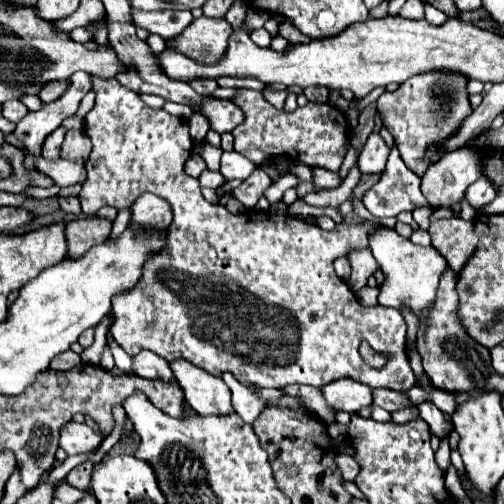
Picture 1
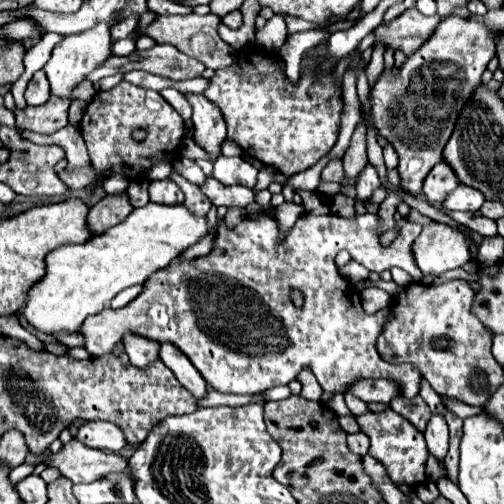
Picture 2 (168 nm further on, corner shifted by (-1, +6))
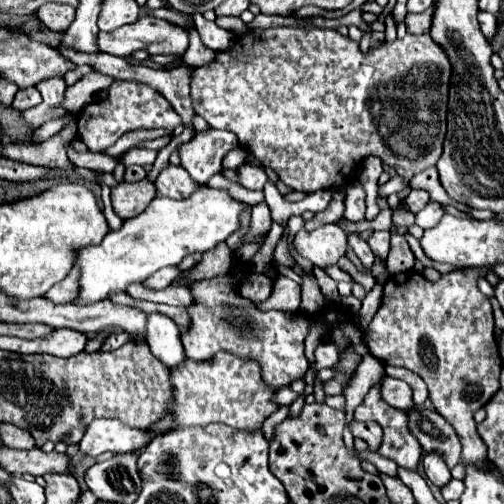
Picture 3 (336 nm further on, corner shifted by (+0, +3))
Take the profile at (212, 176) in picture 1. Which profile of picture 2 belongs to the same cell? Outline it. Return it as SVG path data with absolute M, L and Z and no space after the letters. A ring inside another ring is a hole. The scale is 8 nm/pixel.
M220 156L214 162L212 176L222 184L244 184L248 188L256 184L256 168L244 158Z

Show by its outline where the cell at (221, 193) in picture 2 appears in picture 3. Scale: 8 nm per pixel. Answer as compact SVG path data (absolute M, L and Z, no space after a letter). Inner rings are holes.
M169 165L159 173L155 179L157 197L171 197L171 199L187 199L191 193L195 193L201 185L195 183L183 167Z

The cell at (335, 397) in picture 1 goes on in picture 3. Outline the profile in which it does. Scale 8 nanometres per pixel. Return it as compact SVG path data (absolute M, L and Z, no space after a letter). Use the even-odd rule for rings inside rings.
M383 377L381 381L381 397L385 399L385 403L389 403L395 409L411 409L413 401L411 401L411 387L399 379L393 377Z

